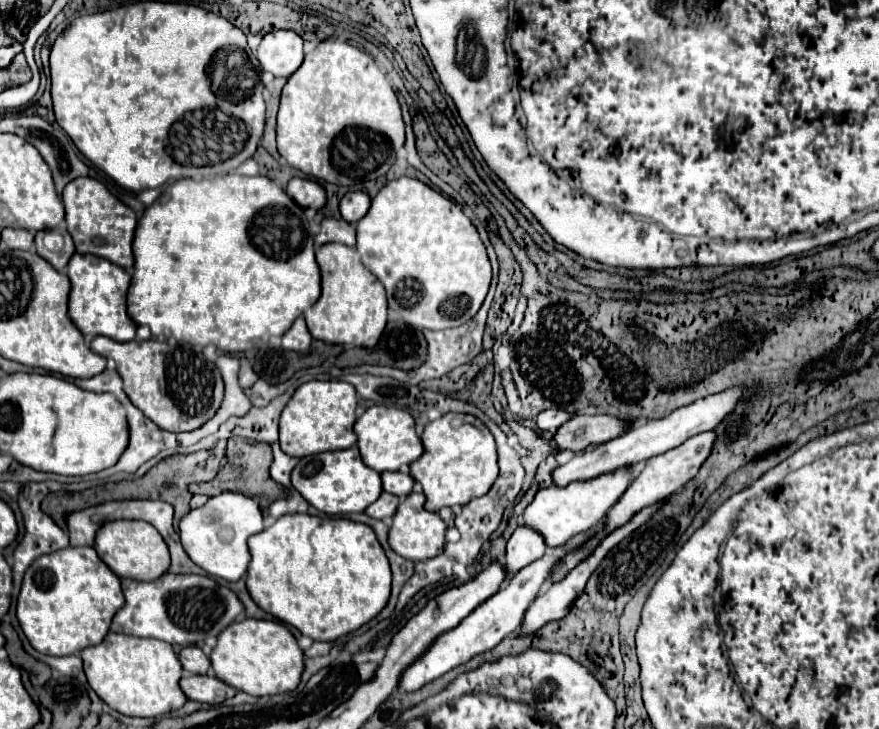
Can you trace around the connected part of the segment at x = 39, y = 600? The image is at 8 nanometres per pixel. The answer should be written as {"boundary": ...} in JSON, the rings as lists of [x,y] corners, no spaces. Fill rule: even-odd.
{"boundary":[[[65,547],[63,551],[41,555],[25,571],[17,597],[17,619],[35,651],[75,655],[103,641],[111,617],[123,603],[119,577],[97,557],[93,547]]]}

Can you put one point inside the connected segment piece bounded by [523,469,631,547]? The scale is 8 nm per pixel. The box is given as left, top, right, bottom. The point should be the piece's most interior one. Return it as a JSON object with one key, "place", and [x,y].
{"place":[558,514]}

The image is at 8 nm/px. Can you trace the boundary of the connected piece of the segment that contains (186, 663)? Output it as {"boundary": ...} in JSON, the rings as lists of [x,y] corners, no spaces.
{"boundary":[[[185,647],[179,653],[179,661],[181,661],[181,665],[183,665],[183,669],[187,673],[201,673],[201,675],[205,675],[209,671],[209,667],[211,667],[209,657],[199,647]]]}

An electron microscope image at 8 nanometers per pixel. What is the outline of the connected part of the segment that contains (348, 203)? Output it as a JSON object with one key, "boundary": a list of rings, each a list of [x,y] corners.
{"boundary":[[[351,191],[341,199],[341,217],[347,223],[357,223],[369,211],[369,195],[365,191]]]}

